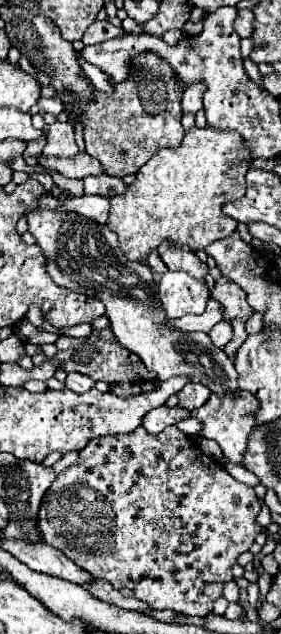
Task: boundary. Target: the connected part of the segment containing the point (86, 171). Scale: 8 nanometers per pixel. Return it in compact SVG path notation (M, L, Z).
M78 152L78 156L66 160L66 158L58 158L58 156L38 156L38 166L42 166L44 170L54 170L66 178L84 178L84 176L98 176L102 174L102 164L88 156L86 152Z

